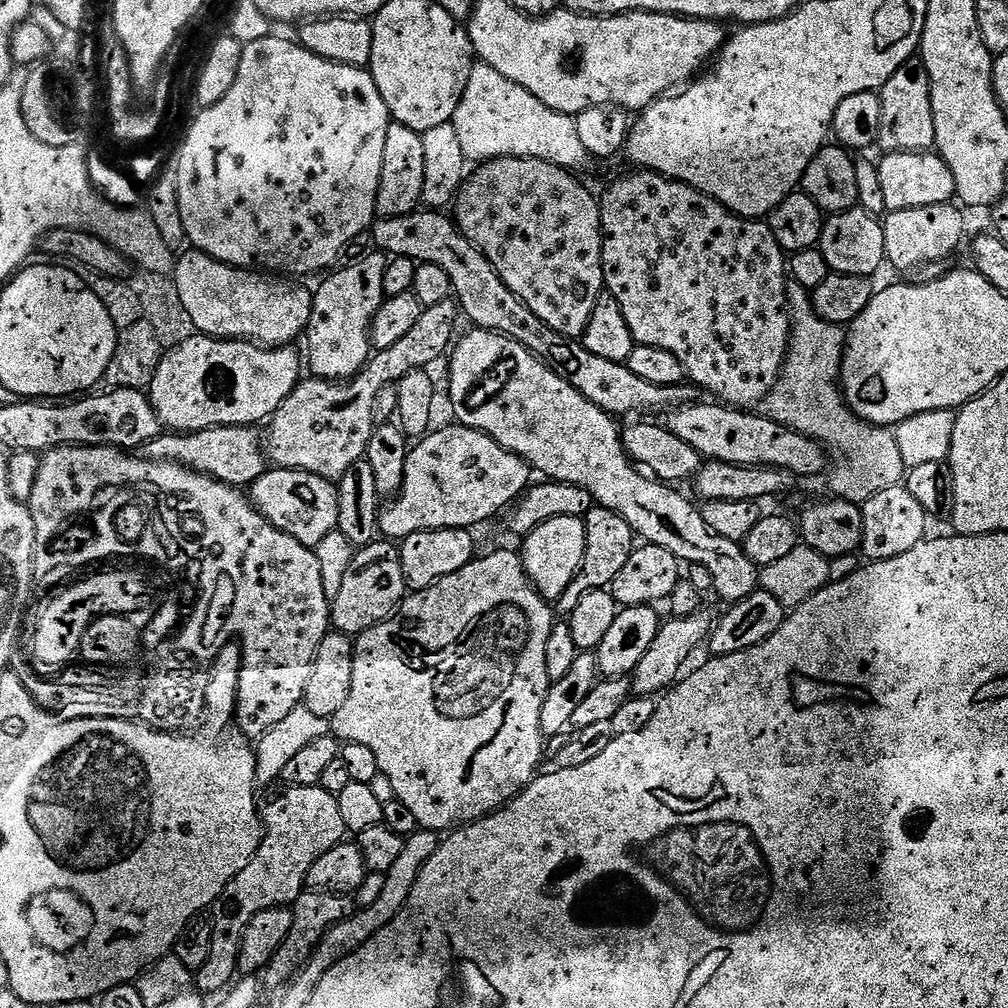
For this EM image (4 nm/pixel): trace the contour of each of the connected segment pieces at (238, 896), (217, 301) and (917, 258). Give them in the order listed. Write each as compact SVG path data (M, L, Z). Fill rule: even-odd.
M314 784L283 790L281 796L263 805L264 837L254 858L250 858L250 866L228 883L211 913L214 942L210 942L210 958L194 976L195 987L201 993L223 993L237 979L240 943L252 917L268 908L288 908L293 904L306 890L310 866L345 839L340 802L333 793Z
M196 249L175 261L172 280L178 301L201 335L244 339L273 348L285 347L305 333L312 313L313 293L297 281L260 270L230 267Z
M955 203L914 206L906 210L888 212L883 217L887 263L893 264L900 272L920 268L923 264L936 264L944 260L960 244L964 236L964 216Z

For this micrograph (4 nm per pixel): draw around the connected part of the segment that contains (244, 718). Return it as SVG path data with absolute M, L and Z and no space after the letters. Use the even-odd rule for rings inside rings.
M208 475L208 484L206 484L206 482L200 482L200 490L202 490L202 494L218 494L218 508L214 508L214 514L218 514L220 525L227 531L233 532L229 549L223 553L223 555L225 556L224 560L228 566L228 572L231 573L232 579L235 581L230 596L230 601L232 600L232 616L229 615L227 617L227 622L230 627L233 628L233 637L238 641L242 653L240 681L236 687L237 705L235 715L237 723L244 735L250 740L259 740L267 733L268 728L271 727L272 724L278 723L280 720L286 718L286 716L294 711L297 705L305 699L308 683L312 677L312 663L316 661L316 651L322 642L322 638L328 635L330 631L330 593L322 582L322 566L318 566L318 558L316 557L315 551L307 548L298 538L294 538L288 532L283 532L280 528L275 528L275 526L257 510L251 499L249 499L245 493L244 496L240 493L243 491L241 491L239 487L225 484L224 481L216 479L215 476ZM206 486L214 486L214 492L210 492L210 490L206 492Z

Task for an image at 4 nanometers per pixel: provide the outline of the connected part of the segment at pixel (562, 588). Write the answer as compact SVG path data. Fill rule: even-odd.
M552 514L523 537L522 559L525 571L528 572L542 596L556 602L572 584L572 580L584 565L586 550L586 530L583 519L576 514Z

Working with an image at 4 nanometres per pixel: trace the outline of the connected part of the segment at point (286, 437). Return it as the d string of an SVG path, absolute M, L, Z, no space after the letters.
M455 299L425 308L406 338L394 342L394 346L379 349L355 376L343 382L301 379L267 425L267 459L277 468L300 468L303 472L317 472L327 480L339 481L368 451L374 427L372 411L378 392L406 374L427 369L427 364L434 363L444 351L445 355L453 347L457 335L456 312L458 316Z

